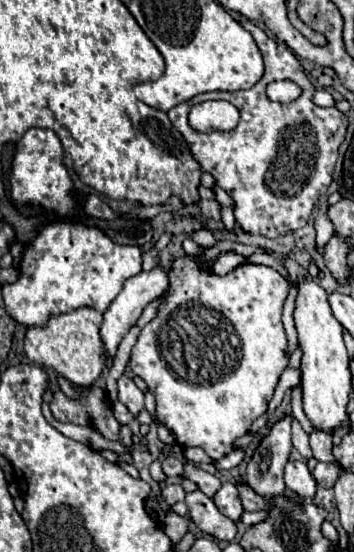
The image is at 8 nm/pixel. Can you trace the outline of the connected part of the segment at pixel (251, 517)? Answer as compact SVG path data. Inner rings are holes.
M259 510L259 512L243 512L241 522L243 522L243 524L247 524L247 526L253 526L253 524L263 522L267 516L269 516L269 510Z

